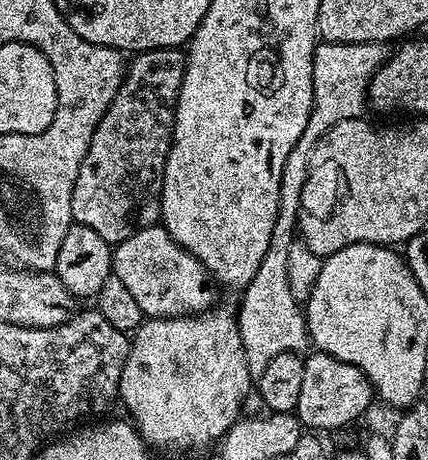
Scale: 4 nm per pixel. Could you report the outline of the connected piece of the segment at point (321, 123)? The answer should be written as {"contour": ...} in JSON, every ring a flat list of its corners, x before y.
{"contour":[[320,41,315,47,313,52,313,108,309,116,309,124,305,124,305,132,301,132,301,140,297,140,297,144,293,144,293,152,289,152,289,156,285,160,285,172,281,172,281,192,279,193,279,207,277,208,277,224,273,224,273,236,269,236,269,248,265,252,265,257,261,259,261,264,257,268,253,280,249,280,249,284,244,286,241,291,243,299,239,302,239,314,237,310,237,321,239,323,239,331,241,332,241,344,245,344,245,364,249,368,252,379,258,380,261,372,265,372,265,367,268,366,269,360,273,360,273,356,281,356,281,352,293,352,294,354,306,351,309,346,309,339,307,336,307,319,305,317,304,307,293,296,293,292,289,288,289,248,297,240,297,227,299,225,299,205,301,204,301,192,305,188,305,176,307,175,307,165,309,164,309,156,313,152,315,142,321,140,321,136,325,132,329,132,329,128,333,128,333,124,337,124,341,120,349,120,350,118,364,117,365,107,368,105,367,101,367,85,371,83,371,78,378,70,383,67,384,62,389,57,389,50,384,43,381,42,362,42,361,44,345,44,344,42,324,42]]}

